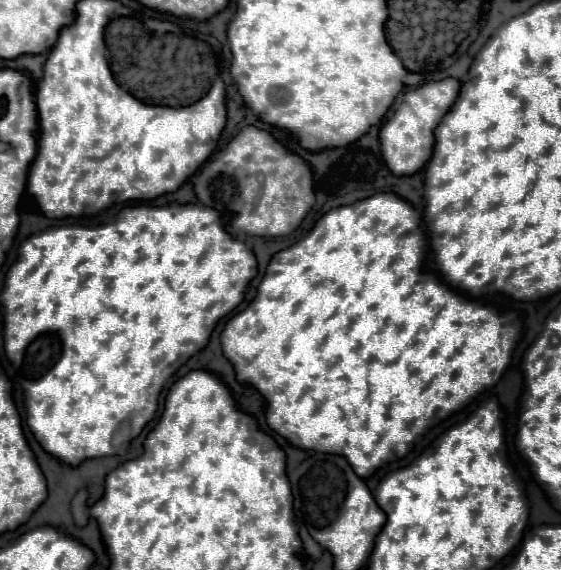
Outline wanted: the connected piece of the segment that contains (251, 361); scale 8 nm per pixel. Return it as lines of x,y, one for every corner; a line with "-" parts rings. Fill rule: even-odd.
377,193
353,205
331,209
315,223
315,227
299,243
273,255
273,259
267,265
267,273
257,287
257,297
245,311
231,317
221,333
221,349
223,355
231,361
237,381
255,387
263,395
267,403
267,425
277,435
287,439
293,447
345,457
361,479
371,477
383,463
405,457
411,449
409,445
413,445
415,437
423,435
427,427
441,423
451,413
463,409
463,405
477,397
483,389
493,387
509,363
511,347
517,335
517,325
509,315
501,315
493,307
475,303
465,295
461,297
459,293
443,285
443,281
435,273
425,269
427,239
423,233
425,227
421,215
409,203
405,203
393,193

